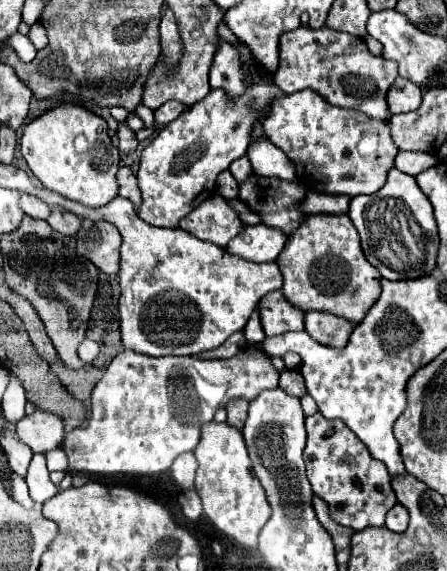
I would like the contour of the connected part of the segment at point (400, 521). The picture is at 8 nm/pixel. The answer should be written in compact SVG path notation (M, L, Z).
M395 504L389 512L387 512L387 522L385 526L393 532L405 532L407 530L407 524L409 524L409 512L401 506L401 504Z

